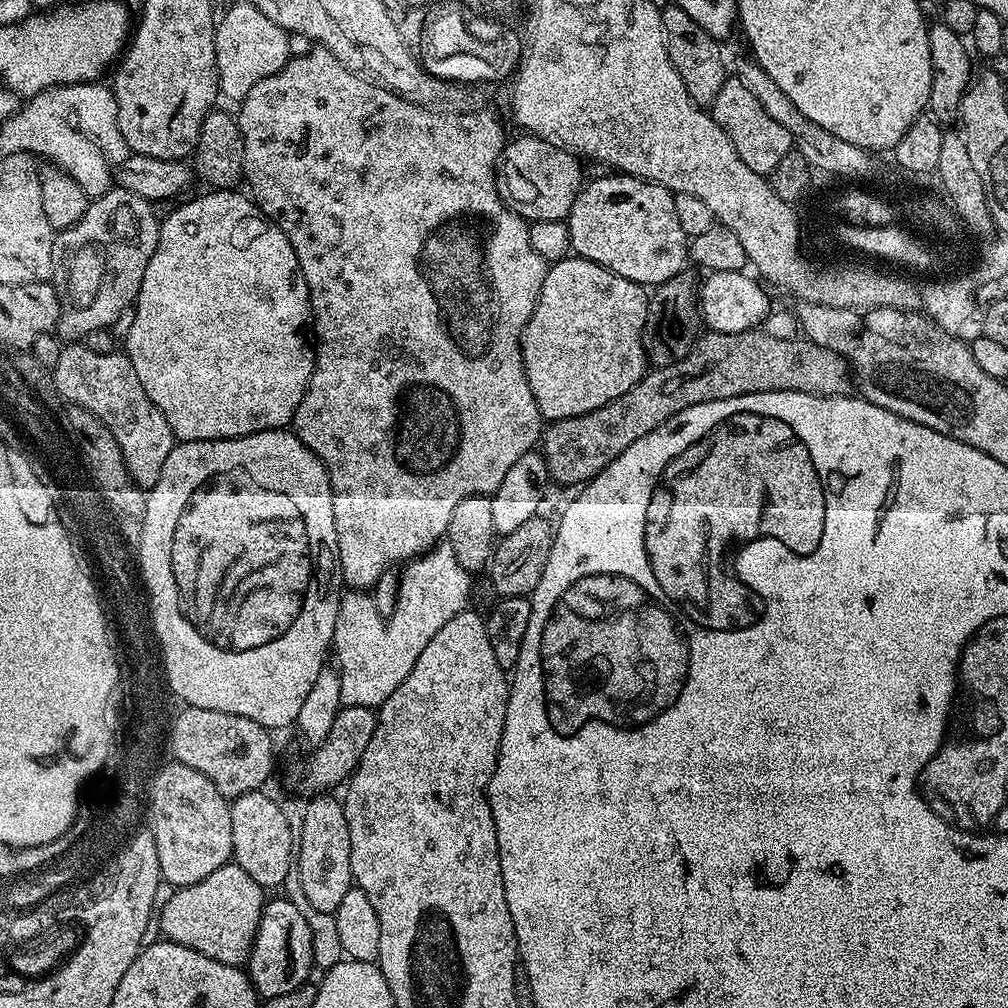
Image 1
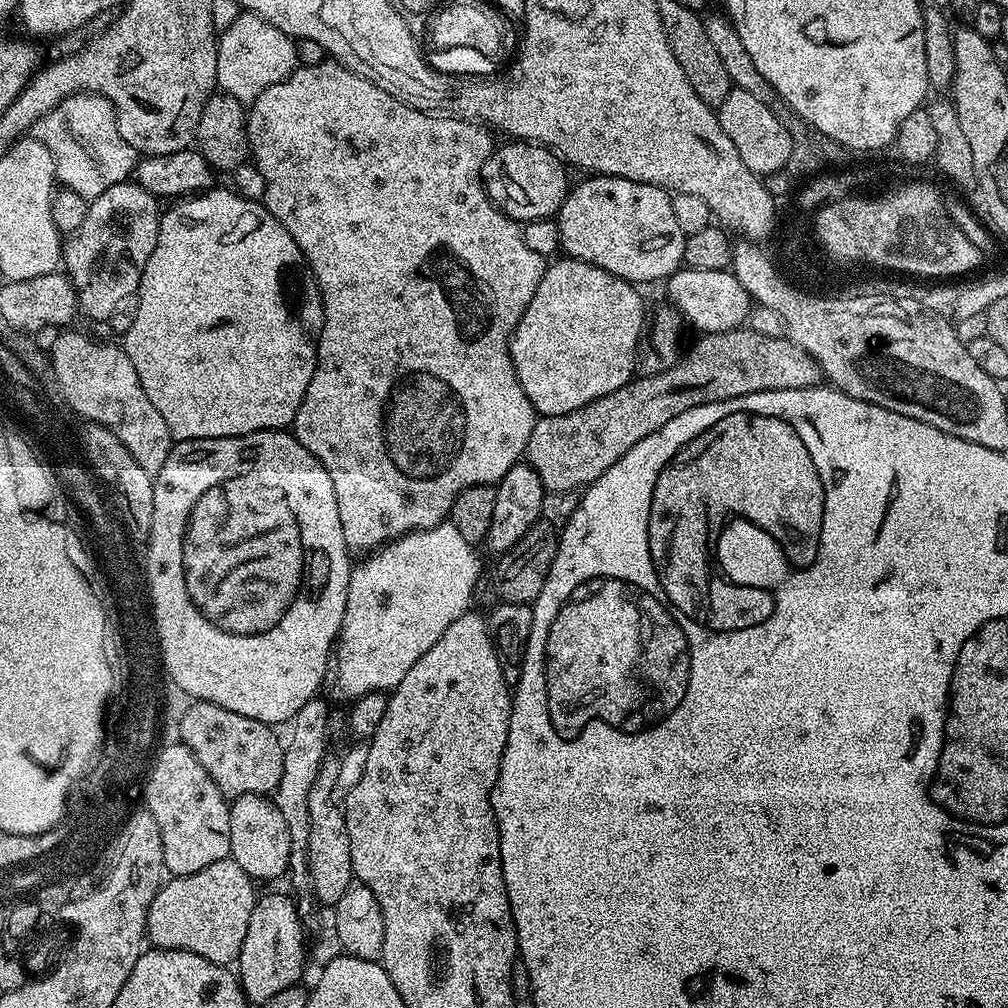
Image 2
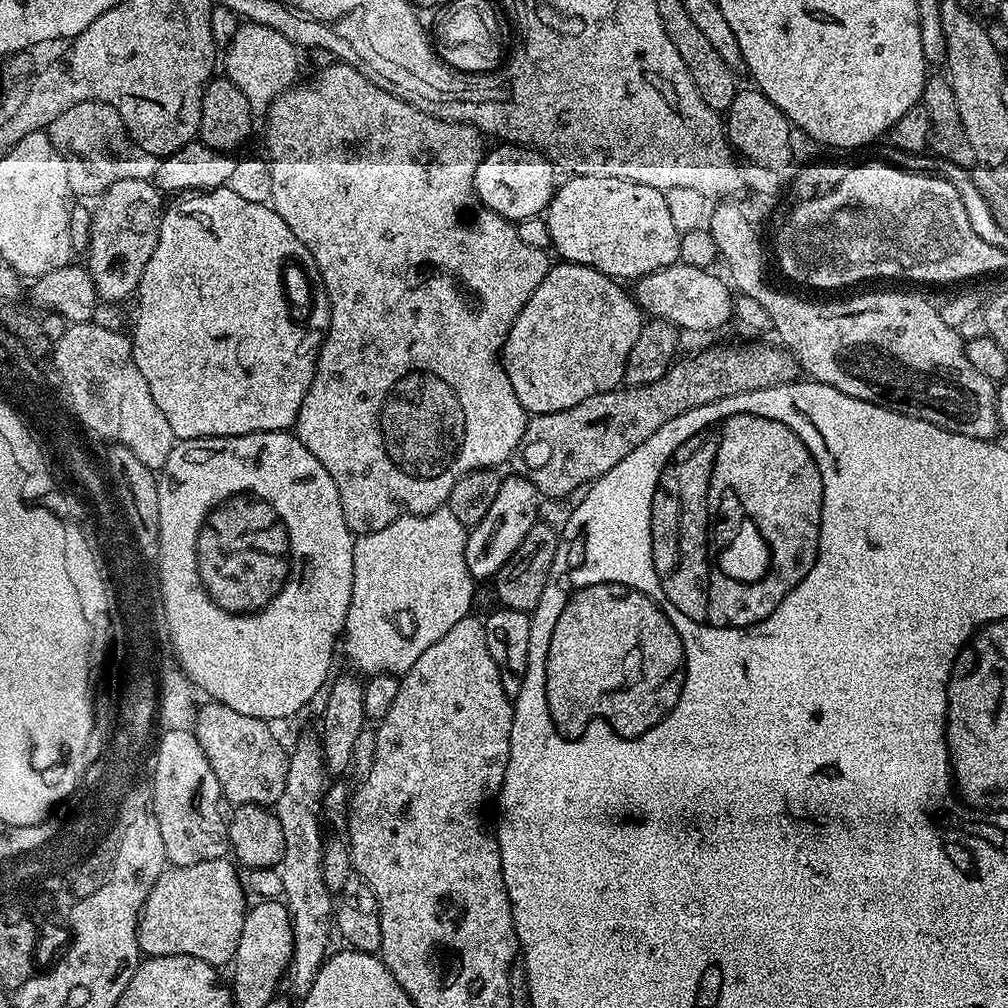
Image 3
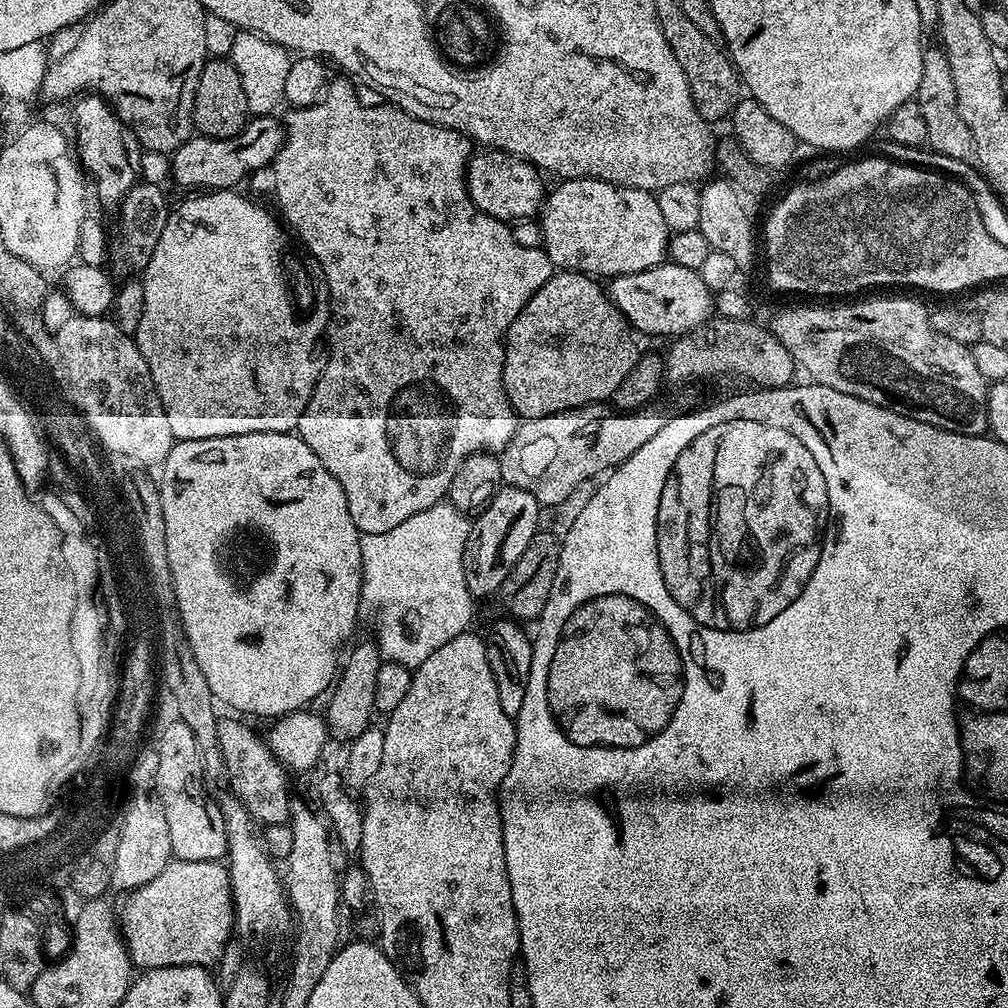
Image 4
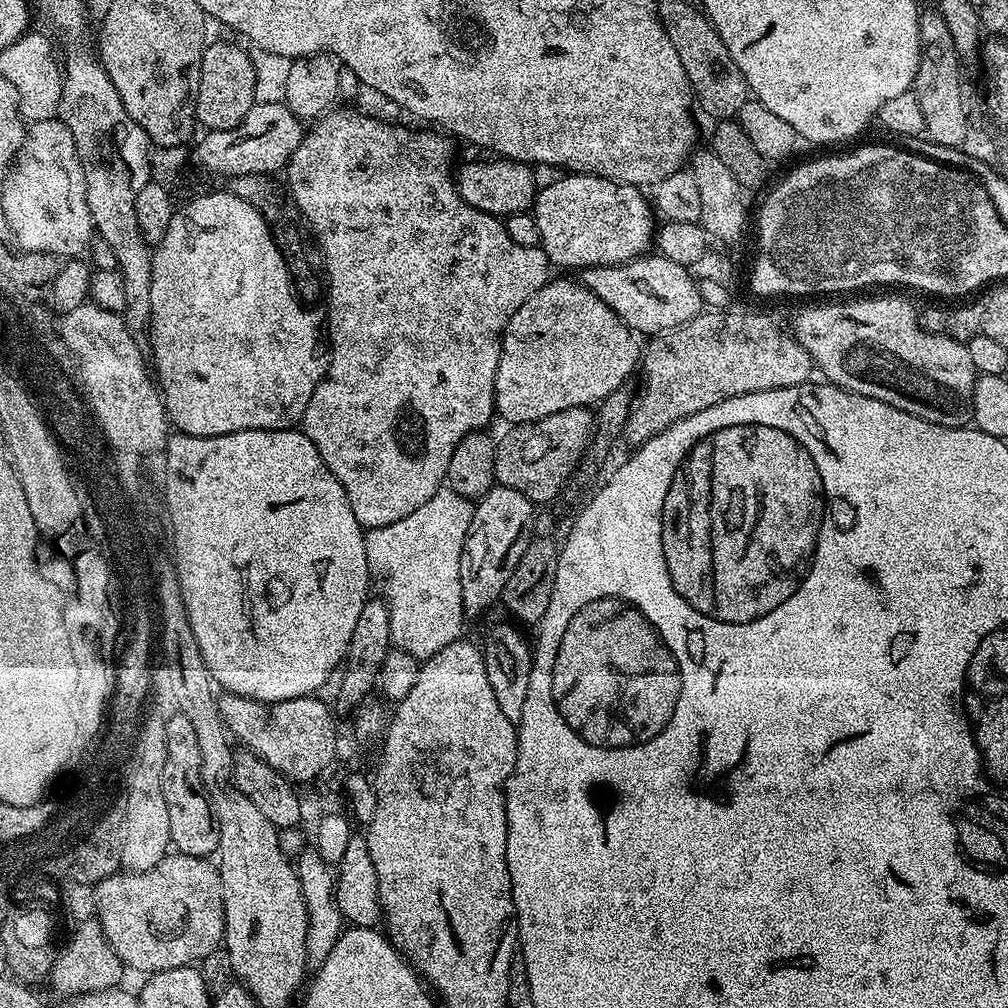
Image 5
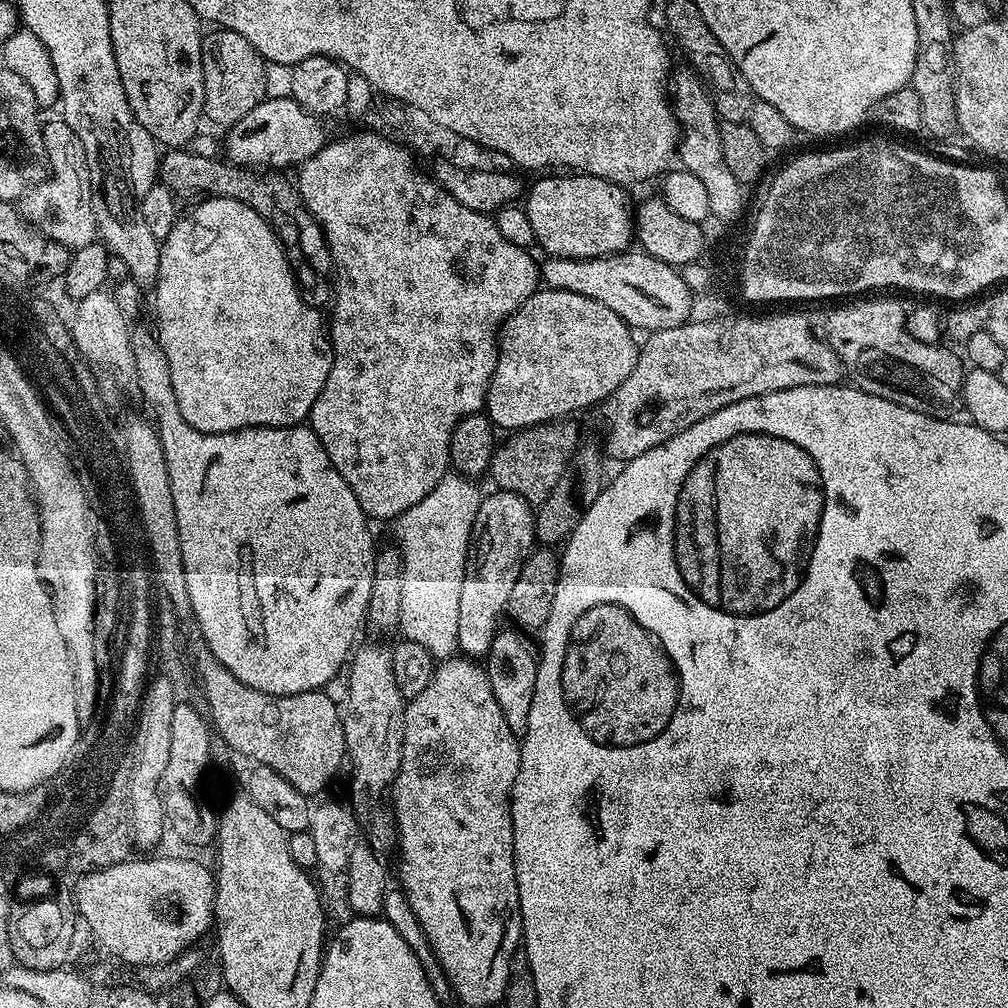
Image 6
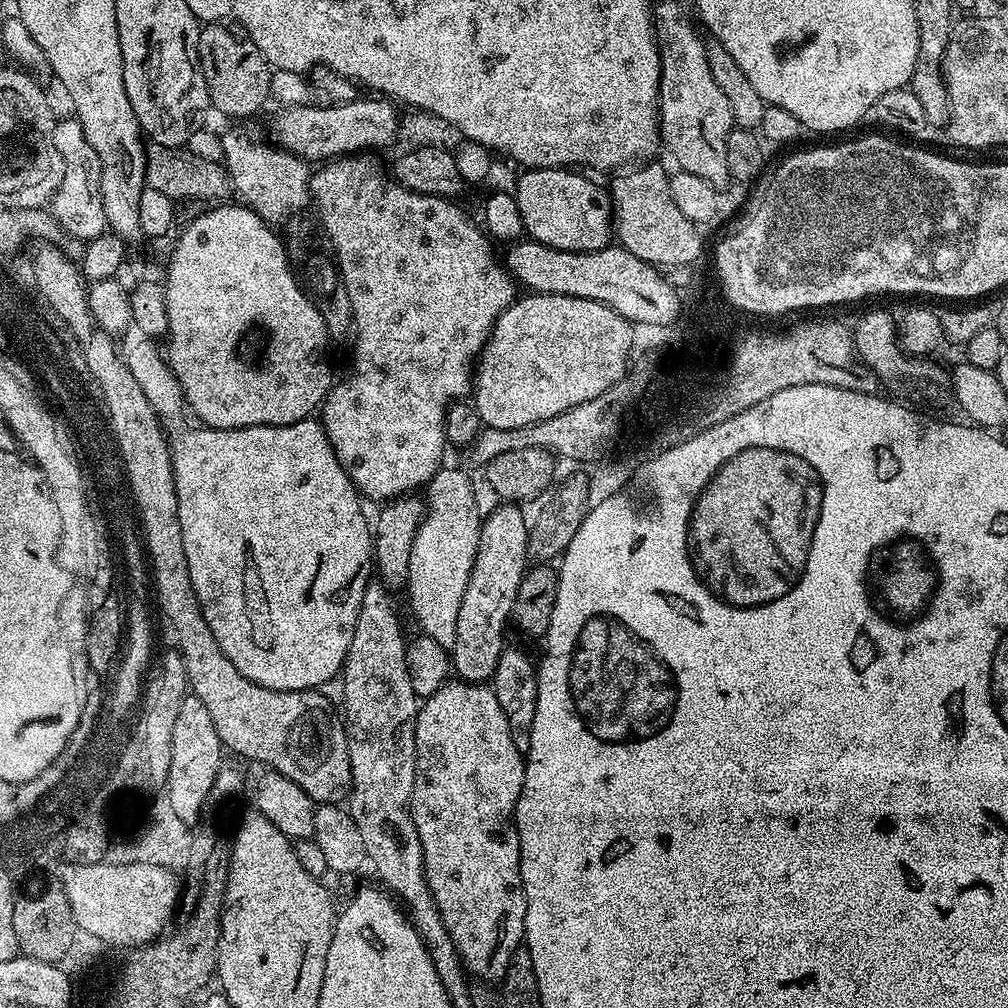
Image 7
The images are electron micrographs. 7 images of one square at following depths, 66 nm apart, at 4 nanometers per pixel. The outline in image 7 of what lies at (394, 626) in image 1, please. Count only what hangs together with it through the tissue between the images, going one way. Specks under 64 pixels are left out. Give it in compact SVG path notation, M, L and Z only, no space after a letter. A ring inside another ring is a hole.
M442 466L432 476L432 480L426 486L426 511L423 520L420 521L414 546L410 550L410 570L408 571L408 583L406 593L412 603L412 612L420 623L419 631L425 636L434 638L441 646L451 649L456 641L458 630L458 606L462 606L462 594L466 594L466 586L470 582L470 574L474 566L474 558L480 541L480 526L482 523L482 511L476 501L476 492L472 489L472 480L460 468L448 468Z

